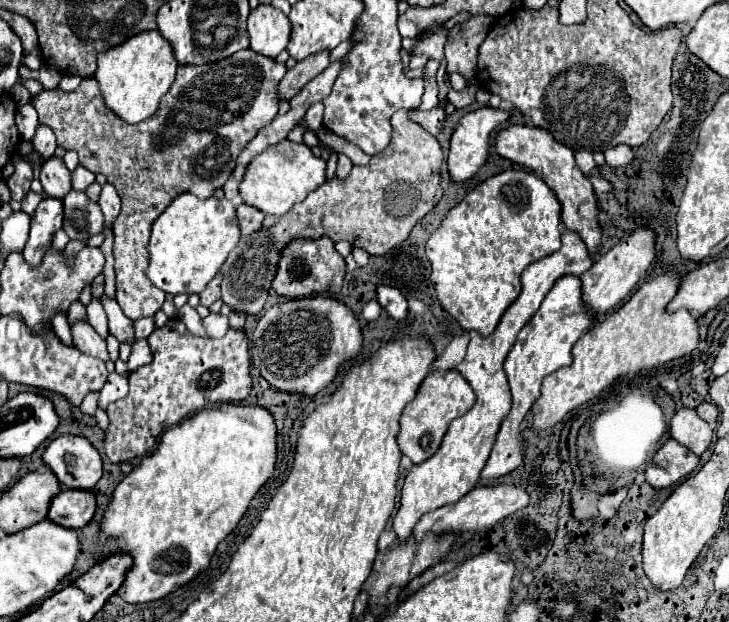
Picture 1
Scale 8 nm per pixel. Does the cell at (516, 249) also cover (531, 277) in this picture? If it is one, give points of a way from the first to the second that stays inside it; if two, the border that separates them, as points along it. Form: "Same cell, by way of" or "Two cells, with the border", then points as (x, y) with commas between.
Two cells, with the border (473, 331), (488, 337), (496, 329), (506, 310), (518, 299), (522, 291), (522, 272), (530, 264), (560, 250), (562, 228)

